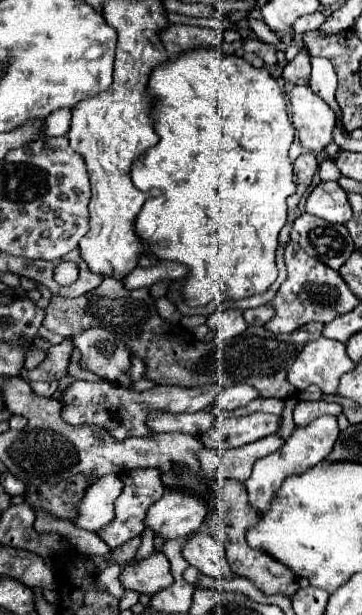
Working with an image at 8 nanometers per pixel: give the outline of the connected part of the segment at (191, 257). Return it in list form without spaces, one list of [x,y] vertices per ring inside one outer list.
[[[195,47],[185,51],[183,55],[165,61],[161,65],[157,65],[149,77],[147,83],[147,91],[151,93],[153,101],[151,101],[151,117],[155,123],[155,133],[159,135],[159,143],[155,147],[151,147],[145,157],[141,161],[137,161],[133,165],[133,185],[143,191],[147,195],[147,201],[143,203],[139,215],[137,215],[137,233],[151,241],[153,247],[153,255],[157,259],[173,259],[173,261],[181,261],[185,263],[191,271],[185,283],[185,299],[189,305],[199,307],[199,305],[207,305],[213,299],[241,299],[241,297],[249,297],[255,293],[263,293],[269,289],[269,285],[277,279],[279,271],[275,265],[275,251],[279,245],[279,231],[287,221],[287,203],[285,199],[289,195],[293,195],[295,191],[295,183],[293,183],[293,175],[291,175],[291,161],[289,161],[289,147],[293,143],[293,135],[295,129],[289,121],[287,115],[287,103],[285,97],[281,93],[279,83],[271,77],[271,73],[264,67],[253,67],[251,63],[247,63],[243,57],[237,55],[223,55],[219,49],[215,47]]]

